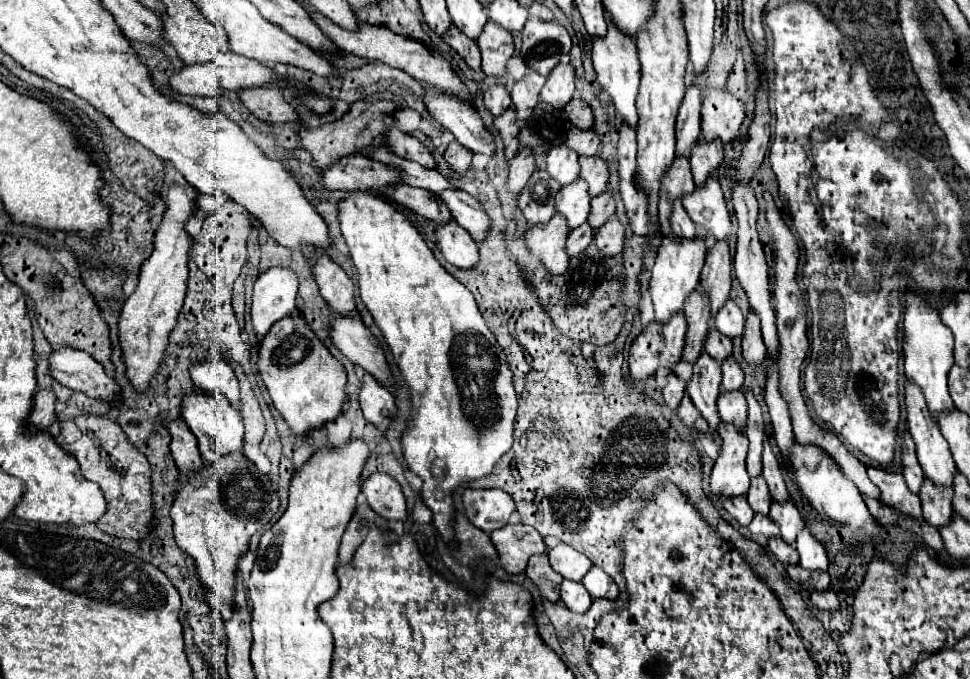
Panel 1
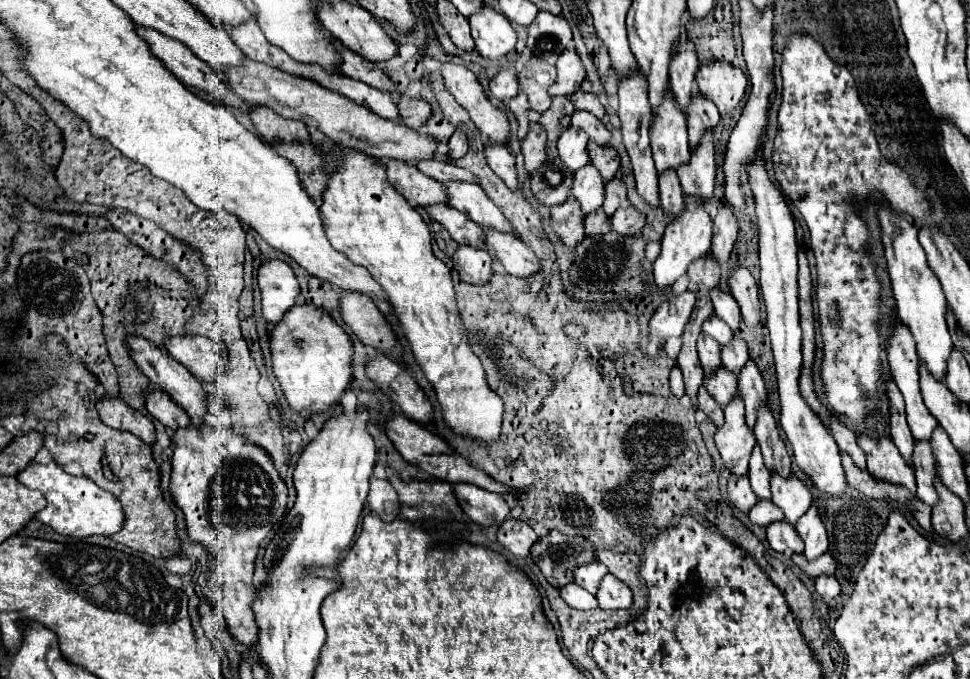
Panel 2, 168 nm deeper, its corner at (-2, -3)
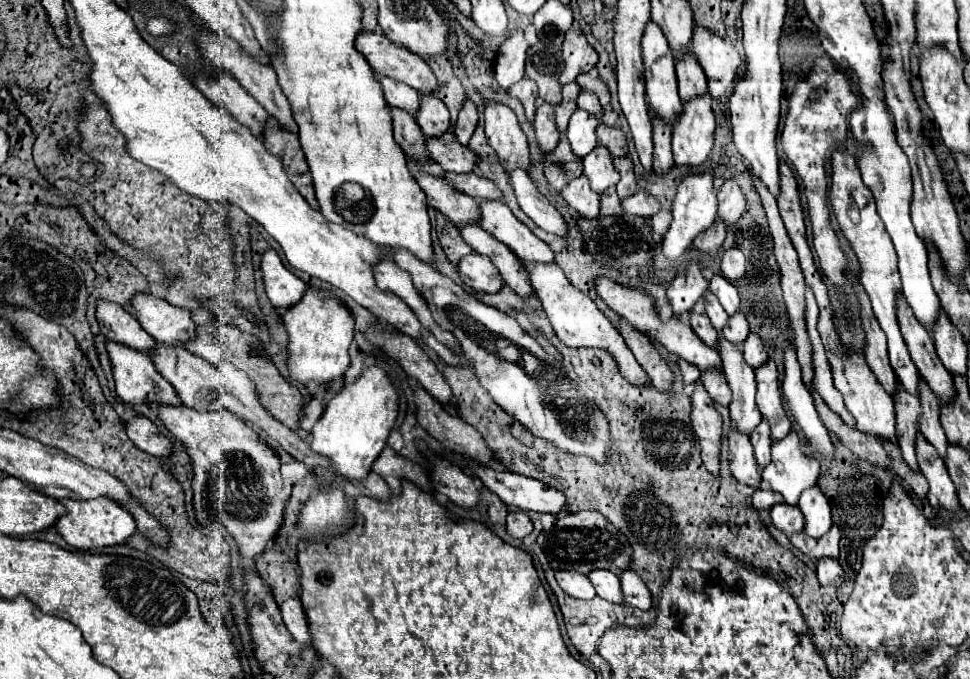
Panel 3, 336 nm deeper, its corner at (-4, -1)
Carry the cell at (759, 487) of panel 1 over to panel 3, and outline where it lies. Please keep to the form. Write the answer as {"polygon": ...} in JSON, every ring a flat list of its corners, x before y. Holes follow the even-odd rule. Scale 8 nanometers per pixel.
{"polygon":[[762,419,760,425,752,431,750,435,750,441,754,445,754,455,756,455,756,461,760,467,766,467,766,463,770,463,770,427,768,427,768,421]]}

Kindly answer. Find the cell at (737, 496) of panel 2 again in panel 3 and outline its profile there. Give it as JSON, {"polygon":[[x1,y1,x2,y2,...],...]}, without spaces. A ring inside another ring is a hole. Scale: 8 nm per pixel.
{"polygon":[[730,429,728,443,730,443,730,469,732,469,732,475,740,483,758,489,760,471,758,471,758,463,754,459,754,449,752,449,750,437,746,433]]}

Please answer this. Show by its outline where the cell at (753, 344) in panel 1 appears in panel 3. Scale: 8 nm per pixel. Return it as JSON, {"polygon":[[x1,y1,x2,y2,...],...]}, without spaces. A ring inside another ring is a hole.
{"polygon":[[730,247,722,253,722,275,726,279,738,279,744,275,746,259,738,247]]}

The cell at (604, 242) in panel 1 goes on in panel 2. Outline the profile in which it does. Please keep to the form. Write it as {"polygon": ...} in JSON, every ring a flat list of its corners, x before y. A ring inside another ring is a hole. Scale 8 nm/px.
{"polygon":[[624,205,610,217,610,223,612,223,612,231,616,235,632,237,642,231,644,215,640,211,636,211,632,205]]}

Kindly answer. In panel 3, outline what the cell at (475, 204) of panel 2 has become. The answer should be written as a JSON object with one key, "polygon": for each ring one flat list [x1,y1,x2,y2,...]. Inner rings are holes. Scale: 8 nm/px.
{"polygon":[[480,201,482,229,508,245,524,263,552,263,552,249,514,217,502,201]]}

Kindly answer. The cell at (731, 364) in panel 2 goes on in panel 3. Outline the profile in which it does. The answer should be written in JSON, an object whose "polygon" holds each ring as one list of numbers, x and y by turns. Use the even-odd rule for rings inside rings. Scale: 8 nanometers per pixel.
{"polygon":[[736,311,734,315,730,315,726,327,722,329,722,337,736,343,736,345,742,345,744,339,748,337,750,329,748,329,748,319,744,315,744,311]]}

